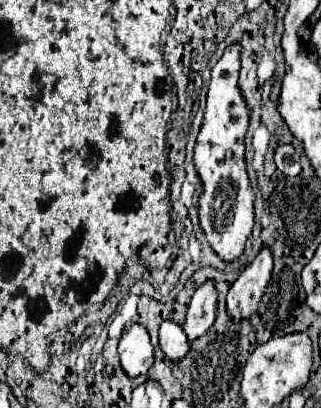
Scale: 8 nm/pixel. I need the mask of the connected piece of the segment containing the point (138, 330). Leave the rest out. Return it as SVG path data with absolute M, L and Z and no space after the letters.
M136 323L122 333L118 345L118 357L128 377L148 373L148 369L154 365L154 347L150 343L150 335L144 325Z

